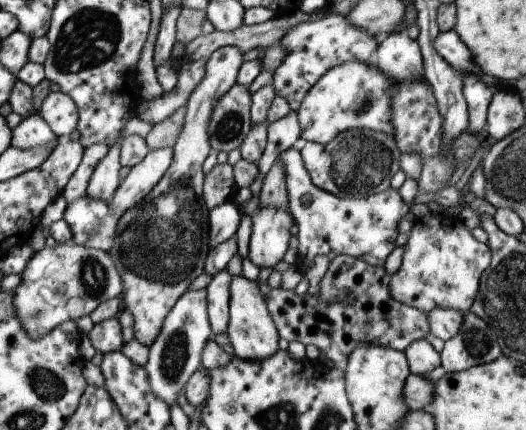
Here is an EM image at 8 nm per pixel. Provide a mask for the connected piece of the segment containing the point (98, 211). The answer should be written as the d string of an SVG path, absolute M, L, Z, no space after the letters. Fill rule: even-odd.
M87 194L79 196L71 204L67 204L62 220L69 226L73 234L72 242L85 245L87 234L105 218L108 206L103 200L93 200Z

